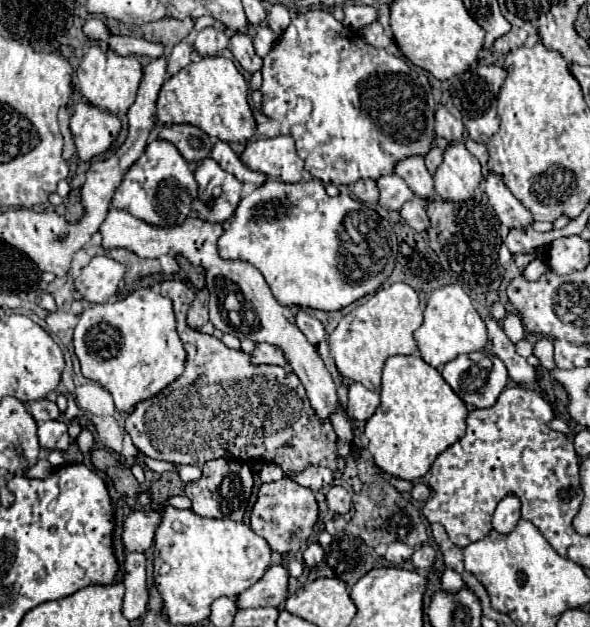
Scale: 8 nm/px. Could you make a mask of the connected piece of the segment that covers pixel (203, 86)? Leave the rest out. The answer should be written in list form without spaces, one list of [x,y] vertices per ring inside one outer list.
[[[203,57],[199,63],[189,63],[165,81],[157,99],[157,123],[191,123],[227,143],[247,143],[257,131],[247,101],[247,83],[237,65],[225,57]]]

